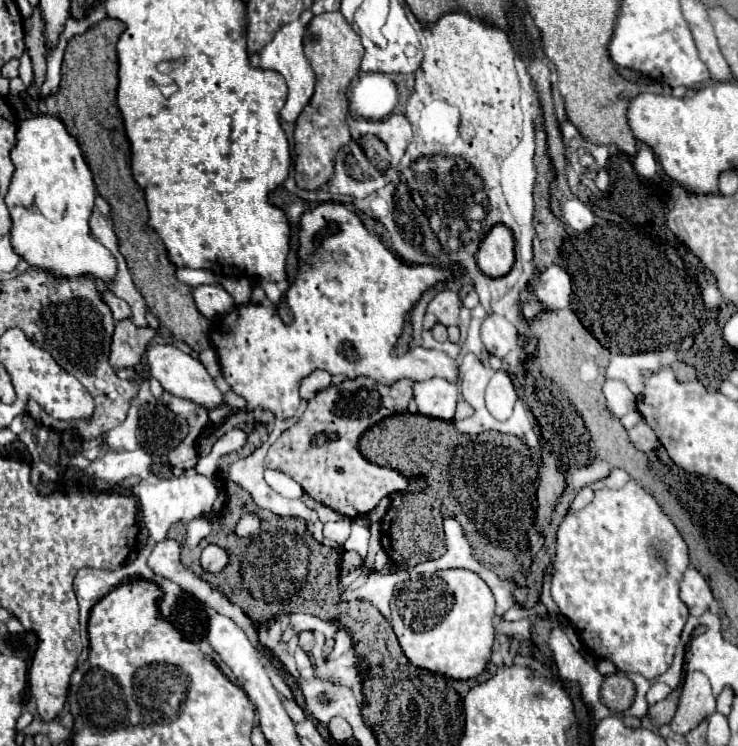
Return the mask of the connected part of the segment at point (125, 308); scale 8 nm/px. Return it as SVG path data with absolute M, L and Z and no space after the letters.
M102 293L102 297L108 303L108 307L112 309L116 321L122 321L122 319L130 319L132 317L132 309L130 309L130 305L126 301L122 301L122 299L118 299L118 297L110 295L110 293Z

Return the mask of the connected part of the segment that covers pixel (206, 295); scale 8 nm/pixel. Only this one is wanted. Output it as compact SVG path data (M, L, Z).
M198 285L192 289L192 295L198 311L208 319L224 315L234 307L234 299L220 285Z

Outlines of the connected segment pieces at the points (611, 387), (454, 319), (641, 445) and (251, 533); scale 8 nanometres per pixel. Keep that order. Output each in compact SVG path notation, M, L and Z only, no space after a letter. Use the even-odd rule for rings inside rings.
M618 379L606 381L604 383L604 395L606 395L610 411L616 417L622 417L628 411L636 409L636 397L632 395L632 391L628 389L628 385L624 381L618 381Z
M442 289L428 303L426 311L432 313L432 315L436 315L438 321L448 327L448 325L458 325L460 307L462 307L462 303L460 303L458 295L454 291L450 291L450 289Z
M640 421L636 427L632 427L632 429L628 431L628 435L630 435L632 443L634 443L640 451L654 451L654 449L660 445L660 441L656 439L656 435L652 433L652 429L650 429L644 421Z
M246 513L234 531L240 537L256 537L256 533L260 533L260 517L256 513Z

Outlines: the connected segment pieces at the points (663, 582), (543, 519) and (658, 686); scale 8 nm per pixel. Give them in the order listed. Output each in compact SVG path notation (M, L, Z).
M628 481L622 489L604 487L594 491L592 503L568 513L560 523L552 565L552 599L594 655L610 659L618 669L636 671L646 679L662 675L672 665L680 633L688 619L688 607L680 597L680 583L690 559L682 535L650 493L634 481Z
M544 451L540 467L540 485L538 485L538 511L536 511L536 525L542 535L550 525L554 505L562 495L562 491L564 491L564 475L556 469L556 463L552 461L550 453Z
M654 683L654 685L648 689L648 693L646 693L646 701L648 701L648 705L654 705L654 703L666 699L670 691L672 691L672 689L670 689L668 685L664 685L664 683Z

